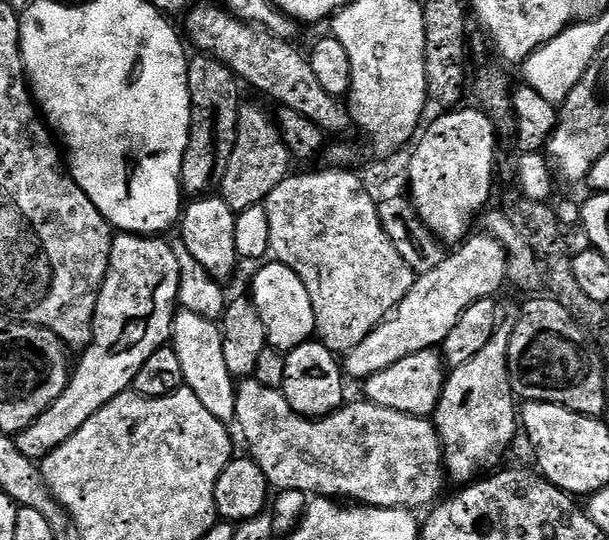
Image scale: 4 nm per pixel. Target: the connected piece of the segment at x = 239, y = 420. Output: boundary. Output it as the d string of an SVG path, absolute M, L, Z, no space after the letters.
M248 376L242 379L235 387L235 422L237 423L237 427L239 426L240 432L243 433L244 440L247 441L246 453L254 458L256 464L261 468L261 472L265 472L268 487L274 488L276 491L296 489L297 492L308 496L326 496L332 500L350 500L352 503L365 506L397 508L398 510L409 510L412 512L419 512L422 506L428 505L427 507L430 507L444 493L442 490L443 482L445 483L443 445L439 439L439 434L435 430L434 421L431 418L418 418L417 416L409 416L405 412L381 408L377 404L366 400L358 401L348 401L346 404L340 406L338 410L334 410L334 412L324 418L306 418L297 412L293 412L293 408L289 408L289 400L285 400L282 390L265 388L265 384L261 384L253 376Z

